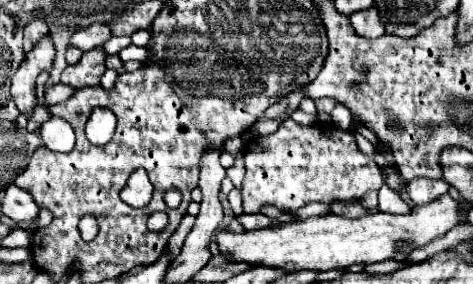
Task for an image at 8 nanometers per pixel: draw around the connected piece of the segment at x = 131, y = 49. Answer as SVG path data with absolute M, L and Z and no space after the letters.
M127 46L127 48L123 48L121 52L119 52L119 58L123 60L123 62L127 62L127 60L139 60L139 62L145 62L145 58L147 58L147 48L139 48L139 46Z

